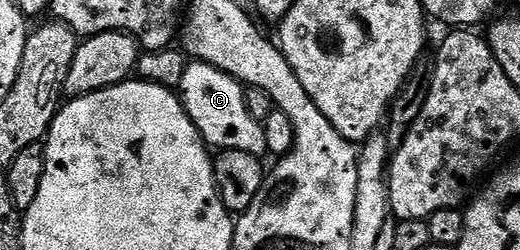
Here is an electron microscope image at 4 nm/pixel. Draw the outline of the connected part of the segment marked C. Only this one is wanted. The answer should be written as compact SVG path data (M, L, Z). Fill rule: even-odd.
M192 61L186 73L182 73L178 94L180 104L186 109L190 121L194 121L201 140L209 148L217 152L241 151L264 157L268 155L264 124L250 117L250 109L246 109L244 88L244 84L222 73L222 69L214 69L214 65L209 63Z

